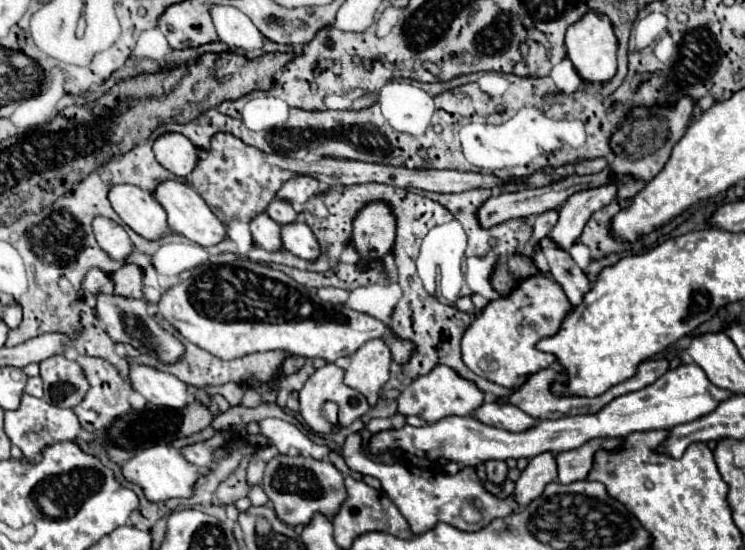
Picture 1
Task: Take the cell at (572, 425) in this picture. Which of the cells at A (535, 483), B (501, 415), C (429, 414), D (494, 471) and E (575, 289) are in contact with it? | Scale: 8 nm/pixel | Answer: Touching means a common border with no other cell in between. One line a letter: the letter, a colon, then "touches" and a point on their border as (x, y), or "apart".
A: touches (543, 453)
B: touches (502, 427)
C: touches (447, 416)
D: touches (494, 459)
E: apart

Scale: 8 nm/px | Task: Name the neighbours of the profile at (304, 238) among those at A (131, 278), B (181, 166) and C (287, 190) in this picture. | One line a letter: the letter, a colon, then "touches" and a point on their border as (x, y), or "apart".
A: apart
B: apart
C: apart

